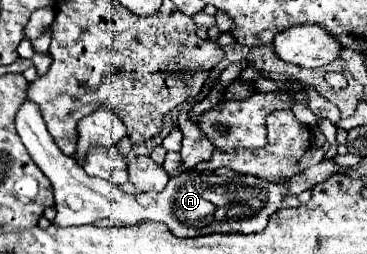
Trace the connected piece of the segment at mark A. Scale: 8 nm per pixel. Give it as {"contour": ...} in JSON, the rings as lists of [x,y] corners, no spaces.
{"contour":[[[30,100],[22,104],[16,116],[16,130],[26,150],[30,152],[32,160],[38,164],[38,168],[42,168],[42,172],[52,182],[54,198],[56,198],[54,208],[58,212],[54,224],[60,226],[94,224],[96,220],[118,220],[126,226],[132,226],[138,224],[140,220],[154,220],[166,224],[170,232],[180,238],[192,238],[198,234],[216,234],[216,232],[254,234],[264,230],[268,218],[280,210],[284,192],[300,194],[308,188],[314,188],[318,182],[324,182],[338,174],[346,174],[350,170],[348,166],[336,164],[332,158],[324,158],[322,162],[310,166],[300,176],[296,176],[296,180],[292,180],[288,188],[284,188],[284,184],[272,184],[242,174],[216,176],[216,174],[182,172],[180,176],[170,178],[162,192],[144,192],[140,196],[132,196],[132,194],[124,194],[112,182],[88,176],[74,156],[64,156],[56,146],[56,142],[52,140],[52,136],[48,134],[40,110]]]}

